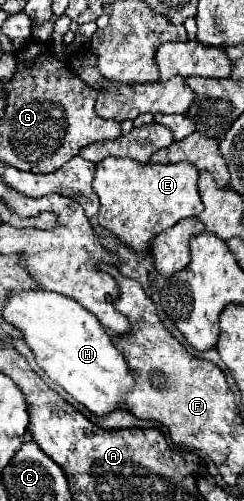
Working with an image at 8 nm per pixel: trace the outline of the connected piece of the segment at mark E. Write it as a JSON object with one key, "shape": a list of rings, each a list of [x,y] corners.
{"shape":[[[104,158],[96,164],[96,174],[92,182],[94,192],[100,198],[100,212],[98,222],[100,226],[112,230],[120,242],[126,242],[138,252],[146,252],[150,248],[152,238],[180,222],[188,216],[198,216],[202,212],[202,200],[198,194],[198,170],[190,162],[178,162],[178,164],[140,164],[130,158]]]}

